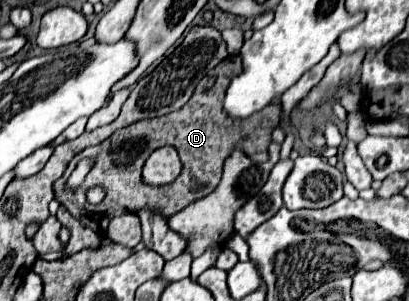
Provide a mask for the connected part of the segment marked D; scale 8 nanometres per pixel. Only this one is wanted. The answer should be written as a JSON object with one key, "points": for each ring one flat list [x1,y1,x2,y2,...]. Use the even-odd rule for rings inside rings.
{"points":[[239,55,227,57,207,75,207,79,197,83,193,97,179,111,175,111,171,115,163,115,163,117,143,119,139,123,123,127,117,133,113,133,109,139,105,139,103,143,99,143,95,147,87,147,83,153,75,155,75,159,69,163,69,169,65,171,65,175,53,183,55,199,77,219,87,217,93,221,101,221,103,217,115,217,121,213,137,213,141,209,151,209,163,217,169,217,175,211,181,211,185,205,193,203,195,199,209,195,213,191,213,187,219,183,219,177,223,171,223,161,233,151,235,141,246,138,244,144,241,144,241,148,249,156,267,151,267,147,271,143,271,131,279,125,279,119,281,119,281,101,279,99,273,99,263,111,251,115,249,119,231,119,221,111,225,89,227,89,229,81,241,73,241,69,243,67,241,67],[209,77,215,77,215,85,211,89,205,89,205,83,209,81],[163,145,175,145,175,149,179,151,181,163,183,163,183,171,169,185,161,185,161,187,145,185,141,181,141,167,147,161,147,157,157,147,163,147],[81,159,93,159,95,165,91,167,83,185,77,187,75,191,71,191,65,187,65,181],[89,187,105,189,105,199,102,203,95,206,87,201,85,193]]}

